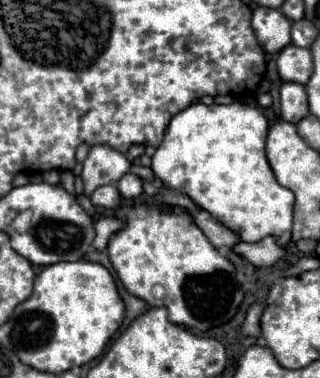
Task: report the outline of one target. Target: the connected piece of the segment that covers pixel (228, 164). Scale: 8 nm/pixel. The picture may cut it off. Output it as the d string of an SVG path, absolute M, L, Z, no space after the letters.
M196 102L170 120L164 140L152 156L152 170L164 186L188 194L224 226L236 230L242 242L278 236L280 244L288 244L294 194L278 184L266 160L266 132L268 120L250 104L206 106Z

